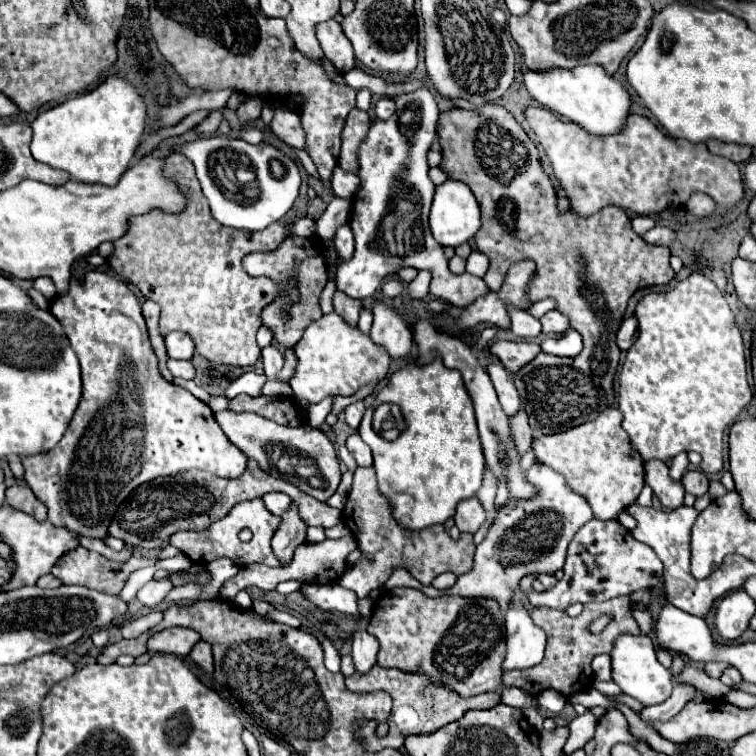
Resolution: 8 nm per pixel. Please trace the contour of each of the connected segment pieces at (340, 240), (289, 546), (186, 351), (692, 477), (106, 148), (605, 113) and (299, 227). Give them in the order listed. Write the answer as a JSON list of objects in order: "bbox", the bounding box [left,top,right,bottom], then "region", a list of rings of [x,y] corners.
[{"bbox":[335,225,353,261],"region":[[[341,225],[335,233],[335,247],[337,247],[337,253],[339,257],[345,261],[351,257],[351,251],[353,251],[353,235],[351,235],[351,227],[347,225]]]},{"bbox":[273,501,307,565],"region":[[[293,501],[287,513],[281,515],[281,525],[273,535],[273,551],[283,565],[289,565],[293,559],[295,547],[305,543],[305,533],[307,533],[307,523],[299,519],[297,503]]]},{"bbox":[165,331,195,359],"region":[[[173,331],[165,337],[167,353],[171,359],[191,359],[195,353],[195,343],[187,333]]]},{"bbox":[681,471,709,497],"region":[[[687,471],[687,473],[683,475],[681,483],[683,483],[685,491],[691,493],[691,495],[695,495],[695,497],[701,497],[701,495],[707,493],[707,489],[709,489],[709,479],[707,479],[705,473],[701,473],[701,471]]]},{"bbox":[31,75,145,185],"region":[[[109,75],[93,91],[41,111],[31,125],[31,153],[37,161],[67,171],[75,181],[115,185],[141,143],[145,117],[145,101],[135,85],[125,77]]]},{"bbox":[525,65,631,135],"region":[[[579,65],[575,69],[551,69],[551,71],[525,71],[525,85],[535,101],[543,107],[563,115],[579,127],[593,131],[593,135],[615,135],[621,131],[629,109],[631,95],[627,89],[609,77],[599,65]]]},{"bbox":[291,217,317,237],"region":[[[303,217],[303,219],[299,219],[299,221],[295,221],[293,225],[291,225],[295,231],[295,235],[297,237],[307,237],[307,235],[317,235],[317,227],[315,227],[315,221],[313,219],[309,219],[309,217]]]}]

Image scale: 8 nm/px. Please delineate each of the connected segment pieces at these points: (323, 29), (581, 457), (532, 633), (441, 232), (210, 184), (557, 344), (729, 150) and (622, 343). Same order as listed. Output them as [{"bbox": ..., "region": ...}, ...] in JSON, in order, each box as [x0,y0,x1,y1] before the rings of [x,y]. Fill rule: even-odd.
[{"bbox":[315,19,355,75],"region":[[[329,19],[319,23],[315,33],[317,33],[317,41],[319,41],[325,57],[337,67],[337,73],[343,75],[343,73],[351,71],[353,63],[355,63],[355,55],[353,55],[353,47],[351,47],[349,39],[341,31],[341,25],[335,19]]]},{"bbox":[533,407,645,521],"region":[[[607,407],[591,423],[583,423],[557,435],[543,435],[533,439],[535,457],[541,463],[559,471],[567,479],[569,487],[589,501],[595,519],[601,521],[609,521],[621,509],[629,507],[639,497],[645,485],[643,459],[631,447],[627,433],[621,427],[621,421],[621,411],[615,407]]]},{"bbox":[503,599,547,669],"region":[[[513,599],[505,611],[507,629],[507,657],[503,669],[527,669],[543,659],[547,635],[531,619],[529,609]]]},{"bbox":[429,179,481,247],"region":[[[447,179],[443,185],[437,187],[435,191],[435,199],[431,205],[431,215],[429,215],[429,225],[431,225],[431,233],[437,239],[437,243],[441,243],[443,247],[451,245],[457,247],[469,239],[475,237],[475,233],[481,227],[481,217],[479,217],[479,203],[475,199],[475,195],[471,193],[471,189],[463,183],[463,181],[453,181]]]},{"bbox":[171,137,299,231],"region":[[[209,137],[209,139],[197,139],[193,143],[185,143],[171,149],[173,153],[181,153],[195,165],[197,179],[205,187],[203,195],[209,201],[211,215],[227,227],[235,229],[247,229],[247,231],[259,231],[269,227],[271,223],[279,221],[291,207],[293,201],[299,195],[299,167],[293,159],[283,155],[277,147],[269,143],[251,145],[245,143],[239,137]],[[271,159],[279,159],[285,167],[285,177],[275,179],[271,175],[269,163]],[[231,191],[235,195],[241,195],[241,201],[229,201],[225,193]]]},{"bbox":[541,329,583,357],"region":[[[569,329],[565,331],[559,339],[557,337],[549,337],[541,343],[541,349],[545,353],[551,353],[551,355],[559,355],[559,357],[575,357],[579,355],[579,351],[583,349],[583,341],[581,341],[581,335],[575,331],[575,329]]]},{"bbox":[705,139,751,163],"region":[[[709,139],[705,145],[707,145],[707,149],[709,149],[713,155],[727,157],[727,159],[731,159],[733,163],[745,163],[745,161],[751,157],[751,147],[747,147],[747,145],[723,143],[723,141],[717,141],[717,139]]]},{"bbox":[617,317,639,351],"region":[[[635,317],[623,319],[623,323],[621,323],[619,331],[617,331],[617,345],[619,345],[621,351],[627,351],[627,349],[635,343],[635,339],[637,339],[637,335],[639,335],[637,325],[639,325],[639,323],[637,323]]]}]

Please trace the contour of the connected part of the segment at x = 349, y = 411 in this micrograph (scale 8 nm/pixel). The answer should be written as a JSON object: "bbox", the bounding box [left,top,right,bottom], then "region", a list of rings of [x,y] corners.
{"bbox":[345,401,365,429],"region":[[[363,401],[349,405],[349,407],[345,409],[345,421],[347,421],[347,425],[353,427],[353,429],[357,429],[359,423],[361,423],[361,419],[363,419],[363,411],[365,411]]]}

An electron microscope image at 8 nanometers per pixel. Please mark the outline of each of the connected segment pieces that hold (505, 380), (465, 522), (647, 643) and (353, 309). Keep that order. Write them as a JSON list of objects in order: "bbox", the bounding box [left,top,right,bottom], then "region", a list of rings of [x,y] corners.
[{"bbox":[487,359,519,417],"region":[[[493,359],[487,367],[489,375],[491,375],[491,381],[495,385],[495,391],[499,395],[499,403],[503,407],[503,411],[513,417],[517,411],[519,411],[519,393],[515,389],[515,383],[513,383],[513,377],[507,373],[507,369],[497,361]]]},{"bbox":[453,497,485,533],"region":[[[469,497],[457,505],[457,513],[453,519],[459,531],[477,533],[477,529],[485,523],[485,509],[481,507],[477,497]]]},{"bbox":[611,635,671,705],"region":[[[621,635],[611,649],[611,667],[613,667],[613,681],[623,689],[623,693],[639,699],[643,705],[663,703],[671,691],[671,671],[665,669],[655,657],[655,645],[649,635]]]},{"bbox":[333,290,361,325],"region":[[[336,290],[333,295],[333,307],[335,307],[335,313],[341,315],[349,325],[357,325],[359,311],[361,311],[361,303],[357,299],[351,299],[342,291]]]}]

